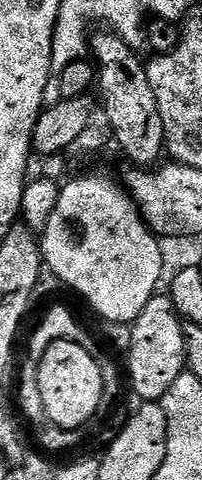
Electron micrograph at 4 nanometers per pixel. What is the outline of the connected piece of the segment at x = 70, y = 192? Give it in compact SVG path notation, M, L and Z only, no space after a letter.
M83 175L80 179L69 180L67 184L64 182L59 189L60 197L57 199L57 207L49 217L47 226L41 231L41 250L46 270L52 271L65 286L72 287L81 298L87 299L88 305L100 315L100 320L132 324L141 313L141 309L145 309L145 305L149 305L149 301L160 290L159 278L163 275L163 251L159 248L160 240L147 226L147 222L143 220L143 216L140 215L130 195L116 180L115 183L107 175Z

